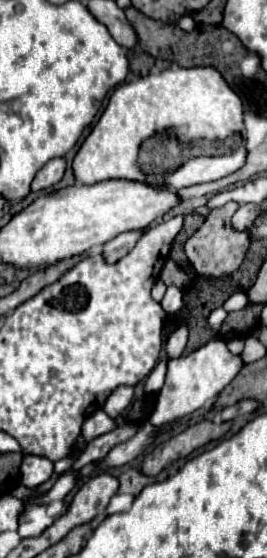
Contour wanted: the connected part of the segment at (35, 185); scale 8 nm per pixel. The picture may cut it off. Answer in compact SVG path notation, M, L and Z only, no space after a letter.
M52 159L52 161L46 163L46 165L38 171L38 175L34 177L34 181L32 181L32 191L44 191L44 189L56 185L56 183L62 179L64 171L66 171L66 161L64 161L64 159Z

